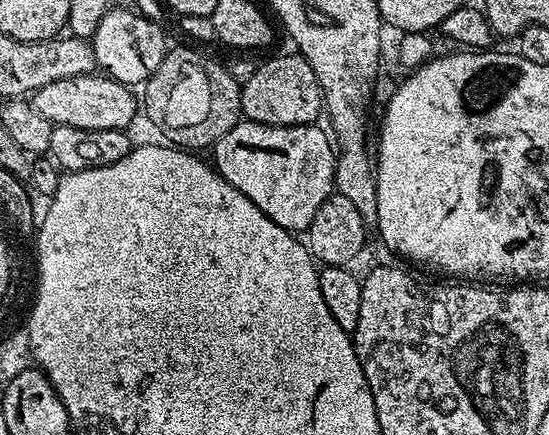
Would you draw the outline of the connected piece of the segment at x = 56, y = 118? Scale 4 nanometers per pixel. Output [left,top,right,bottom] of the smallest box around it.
[31,73,139,129]

